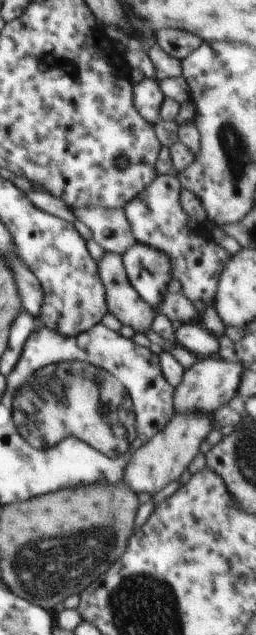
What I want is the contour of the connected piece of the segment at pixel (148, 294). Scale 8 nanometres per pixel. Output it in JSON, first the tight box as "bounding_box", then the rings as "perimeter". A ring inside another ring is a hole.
{"bounding_box":[122,242,171,312],"perimeter":[[[139,242],[122,255],[122,260],[127,279],[137,295],[157,312],[169,294],[171,260],[163,252]]]}

